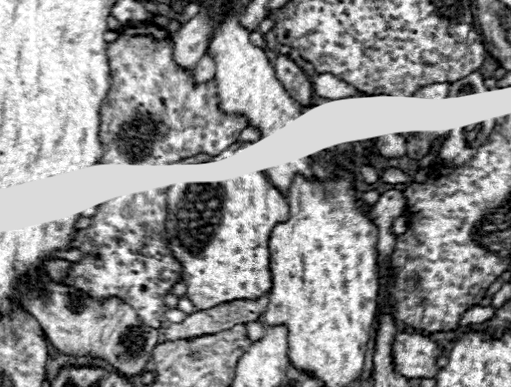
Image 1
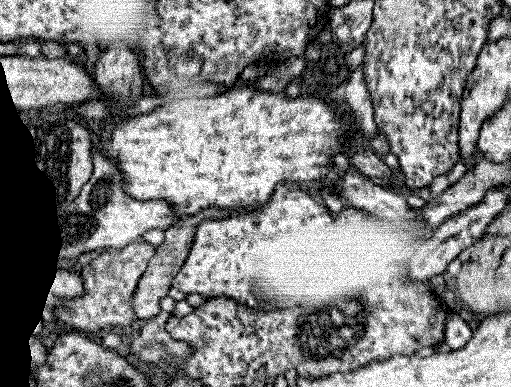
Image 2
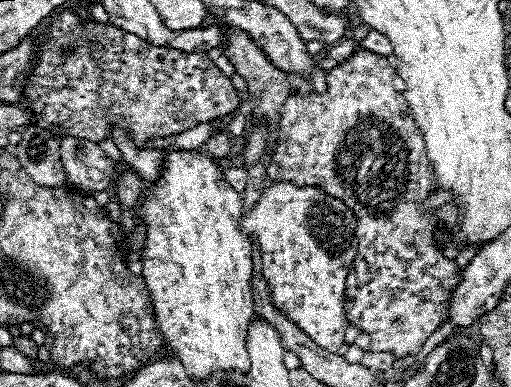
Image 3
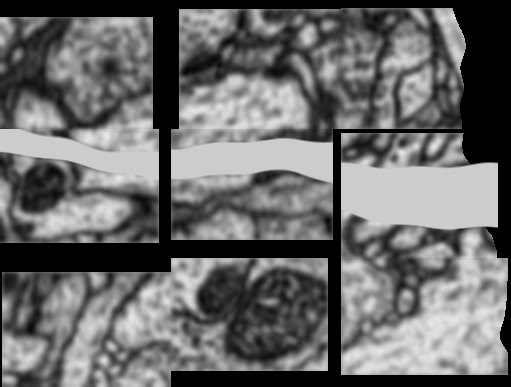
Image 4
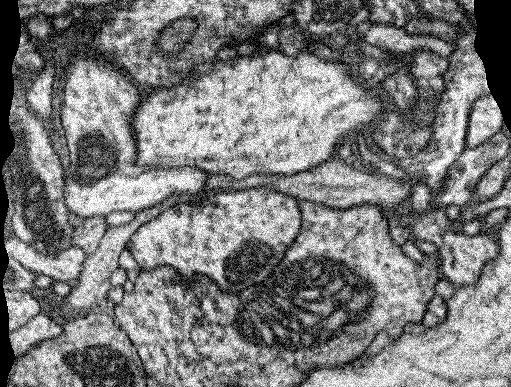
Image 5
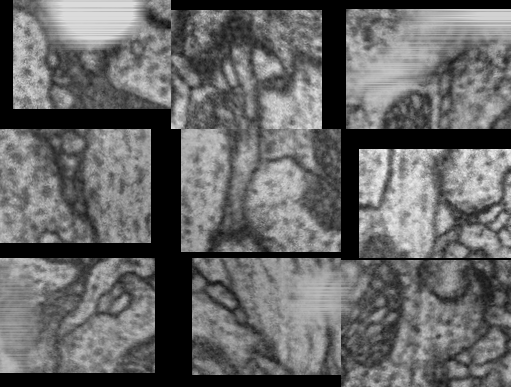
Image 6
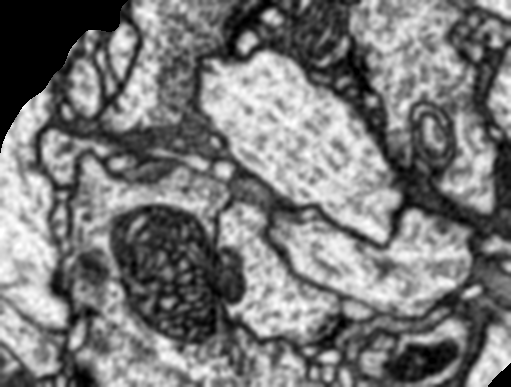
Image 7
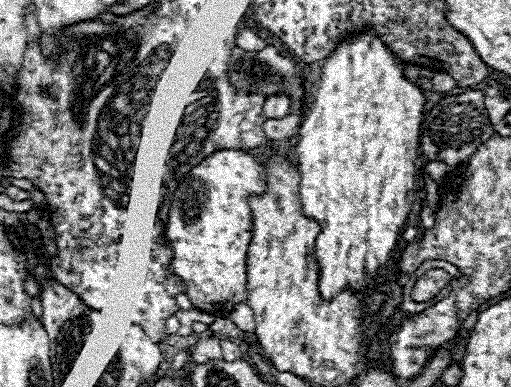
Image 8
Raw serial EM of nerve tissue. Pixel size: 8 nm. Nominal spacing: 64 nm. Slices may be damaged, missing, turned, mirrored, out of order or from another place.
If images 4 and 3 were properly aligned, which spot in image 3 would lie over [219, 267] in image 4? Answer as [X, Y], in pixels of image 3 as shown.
[308, 222]

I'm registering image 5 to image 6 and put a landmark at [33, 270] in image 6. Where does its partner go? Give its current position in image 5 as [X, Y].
[442, 154]

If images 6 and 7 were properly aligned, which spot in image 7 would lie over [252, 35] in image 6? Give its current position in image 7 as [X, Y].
[227, 23]

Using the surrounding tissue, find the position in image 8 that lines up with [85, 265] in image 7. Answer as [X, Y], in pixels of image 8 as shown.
[108, 51]

